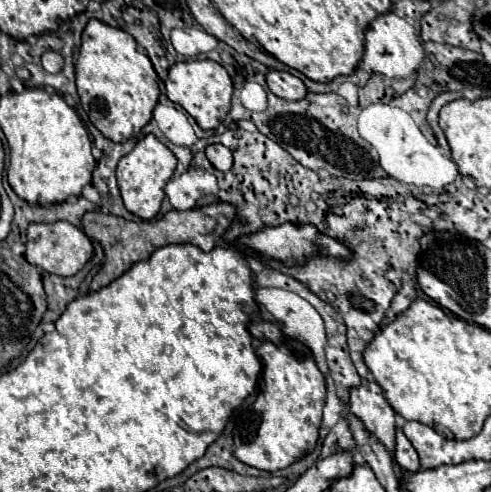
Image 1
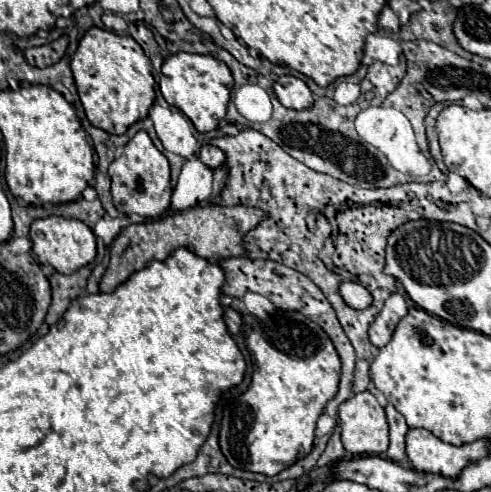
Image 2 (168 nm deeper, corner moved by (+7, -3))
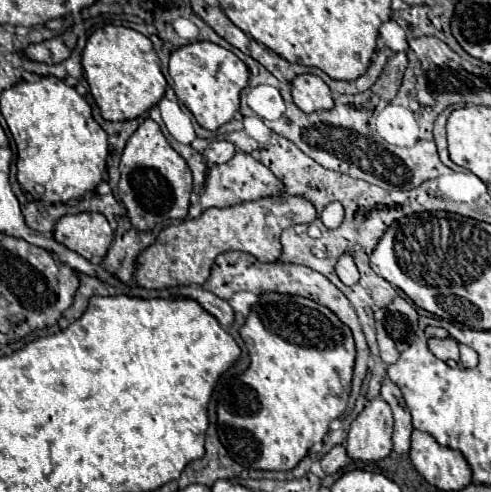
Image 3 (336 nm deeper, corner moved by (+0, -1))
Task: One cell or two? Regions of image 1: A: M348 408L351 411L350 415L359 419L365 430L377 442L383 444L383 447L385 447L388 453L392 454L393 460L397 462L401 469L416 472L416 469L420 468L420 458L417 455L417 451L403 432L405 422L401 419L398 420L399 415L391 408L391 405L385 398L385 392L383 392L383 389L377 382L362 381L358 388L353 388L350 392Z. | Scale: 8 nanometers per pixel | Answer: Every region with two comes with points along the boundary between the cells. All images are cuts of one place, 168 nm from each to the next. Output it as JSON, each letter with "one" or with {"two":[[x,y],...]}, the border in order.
{"A":{"two":[[397,419],[394,437],[392,455]]}}

